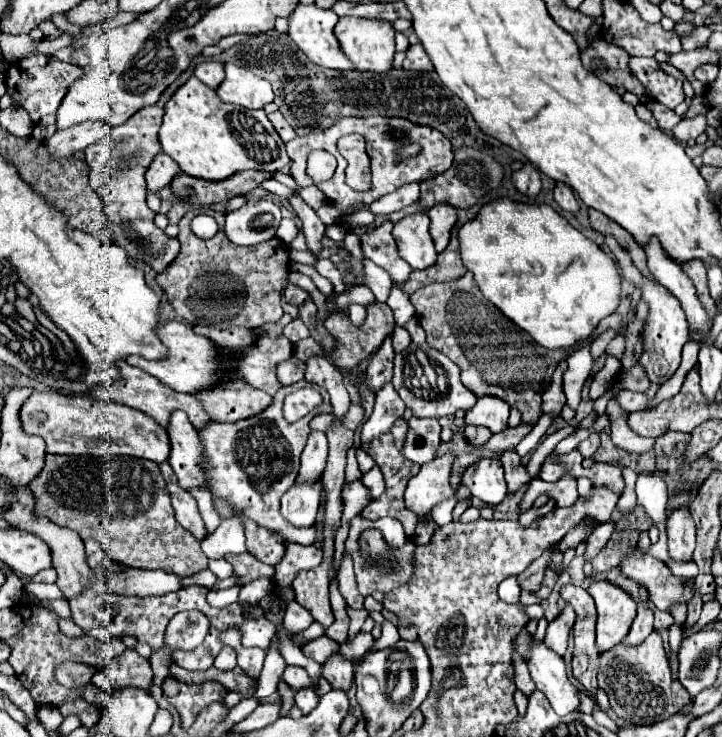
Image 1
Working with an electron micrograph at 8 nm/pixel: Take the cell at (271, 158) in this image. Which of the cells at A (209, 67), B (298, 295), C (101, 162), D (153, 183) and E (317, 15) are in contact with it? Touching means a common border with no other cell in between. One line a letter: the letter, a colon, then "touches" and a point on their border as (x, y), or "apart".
A: touches (204, 82)
B: apart
C: touches (158, 130)
D: touches (172, 159)
E: apart

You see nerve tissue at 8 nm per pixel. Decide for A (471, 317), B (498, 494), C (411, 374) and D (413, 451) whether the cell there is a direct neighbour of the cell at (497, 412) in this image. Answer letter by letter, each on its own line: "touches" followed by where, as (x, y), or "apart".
A: touches (496, 397)
B: apart
C: touches (473, 404)
D: apart

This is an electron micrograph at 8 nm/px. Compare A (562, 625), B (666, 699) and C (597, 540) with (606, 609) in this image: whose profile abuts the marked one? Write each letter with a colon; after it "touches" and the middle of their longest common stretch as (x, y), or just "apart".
A: apart
B: touches (613, 647)
C: apart

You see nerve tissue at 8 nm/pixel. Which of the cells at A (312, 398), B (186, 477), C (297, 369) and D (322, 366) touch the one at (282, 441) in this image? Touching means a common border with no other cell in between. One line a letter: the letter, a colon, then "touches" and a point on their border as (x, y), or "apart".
A: touches (283, 403)
B: touches (200, 458)
C: touches (292, 384)
D: touches (310, 381)

